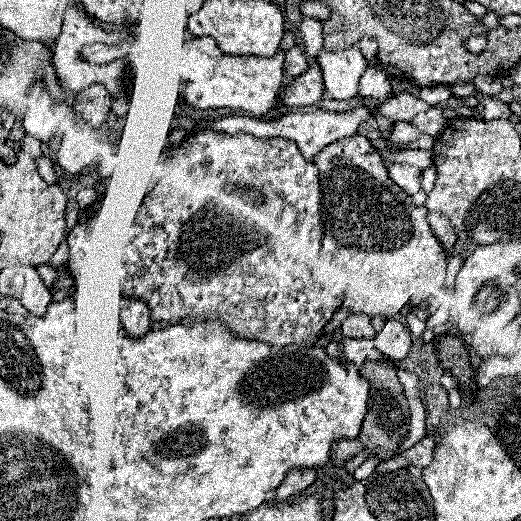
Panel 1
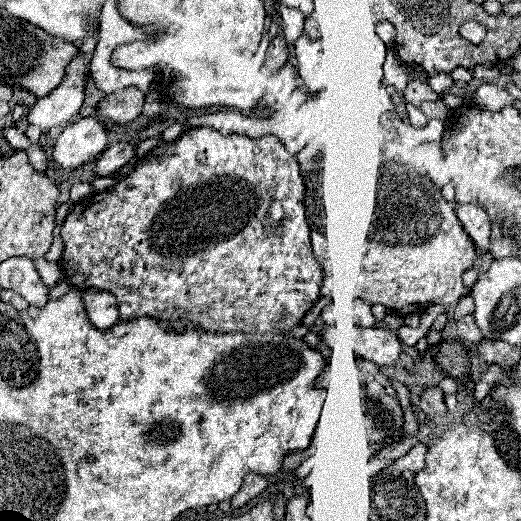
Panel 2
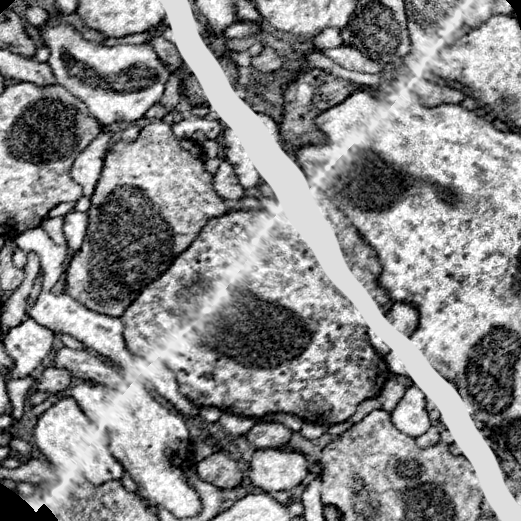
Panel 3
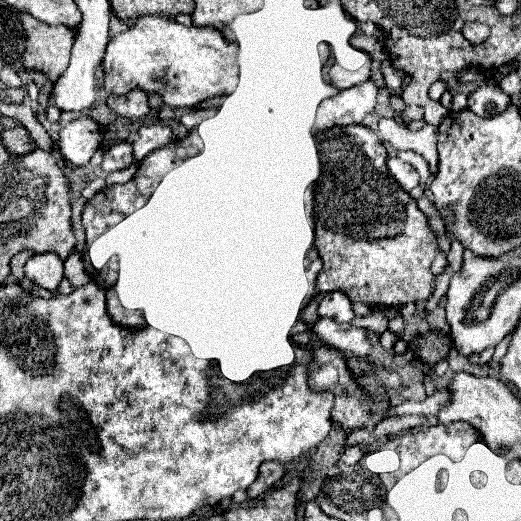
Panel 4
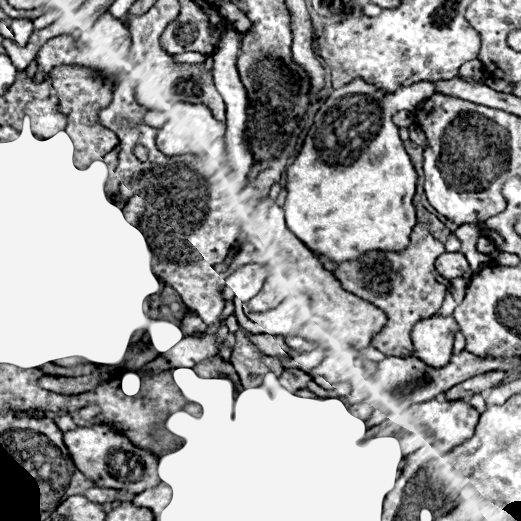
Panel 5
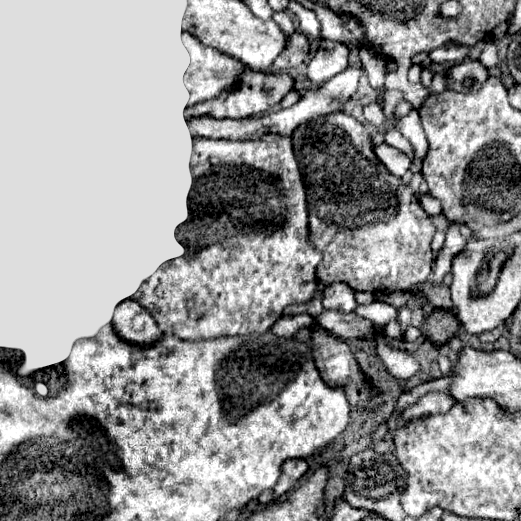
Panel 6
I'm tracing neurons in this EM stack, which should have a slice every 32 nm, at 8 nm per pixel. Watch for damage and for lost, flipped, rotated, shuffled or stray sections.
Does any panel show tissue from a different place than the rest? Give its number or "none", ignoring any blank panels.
5

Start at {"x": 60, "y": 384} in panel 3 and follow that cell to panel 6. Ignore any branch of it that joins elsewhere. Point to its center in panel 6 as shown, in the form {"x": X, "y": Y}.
{"x": 296, "y": 51}

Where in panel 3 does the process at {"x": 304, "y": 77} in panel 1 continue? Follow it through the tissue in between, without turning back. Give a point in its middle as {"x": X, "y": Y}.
{"x": 78, "y": 361}

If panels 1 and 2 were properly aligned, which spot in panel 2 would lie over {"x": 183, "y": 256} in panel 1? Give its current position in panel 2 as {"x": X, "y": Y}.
{"x": 152, "y": 245}

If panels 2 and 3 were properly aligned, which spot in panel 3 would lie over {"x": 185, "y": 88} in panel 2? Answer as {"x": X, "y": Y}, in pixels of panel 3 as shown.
{"x": 167, "y": 437}

